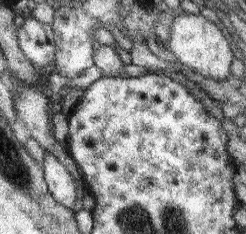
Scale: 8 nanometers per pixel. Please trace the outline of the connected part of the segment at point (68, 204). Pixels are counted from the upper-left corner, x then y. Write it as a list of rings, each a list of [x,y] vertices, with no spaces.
[[[45,152],[44,161],[40,166],[43,180],[52,199],[60,206],[71,210],[77,200],[77,186],[64,168],[62,157],[54,157]]]

